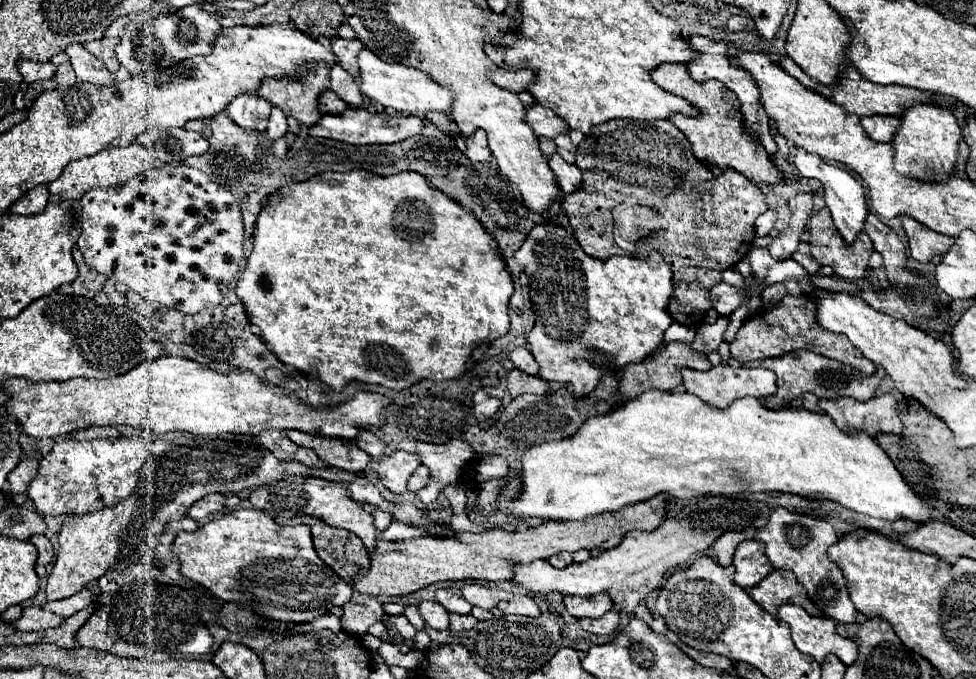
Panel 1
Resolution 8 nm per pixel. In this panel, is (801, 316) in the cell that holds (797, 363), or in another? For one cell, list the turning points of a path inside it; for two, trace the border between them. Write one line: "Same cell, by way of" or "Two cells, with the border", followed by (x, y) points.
Two cells, with the border (748, 365), (751, 361), (782, 357), (786, 354), (806, 349), (816, 354), (821, 354), (826, 358), (842, 362), (842, 364), (848, 365), (852, 369)

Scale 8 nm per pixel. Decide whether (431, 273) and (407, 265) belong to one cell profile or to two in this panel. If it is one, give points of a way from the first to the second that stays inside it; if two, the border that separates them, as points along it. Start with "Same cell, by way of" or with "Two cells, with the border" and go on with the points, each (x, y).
Same cell, by way of (430, 272), (420, 272)

